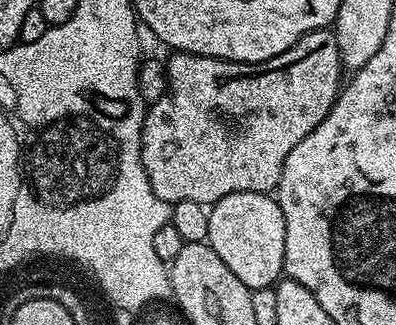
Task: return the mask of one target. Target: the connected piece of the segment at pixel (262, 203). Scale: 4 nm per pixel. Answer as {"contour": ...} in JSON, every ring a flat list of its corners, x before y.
{"contour":[[232,192,209,207,206,242,228,264,240,284,252,292,274,286,284,271,284,212,277,197,260,192]]}

